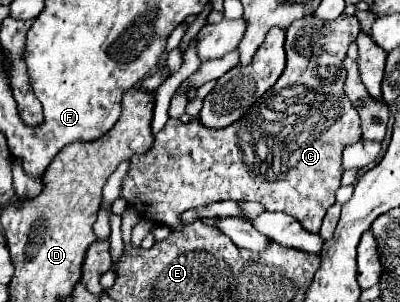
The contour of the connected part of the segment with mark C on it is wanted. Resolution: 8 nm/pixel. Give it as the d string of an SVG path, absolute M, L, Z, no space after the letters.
M303 17L299 21L295 21L289 29L287 29L287 41L285 41L285 51L287 51L287 67L283 71L283 75L277 79L277 83L239 119L235 121L233 125L229 127L223 127L223 129L207 129L205 125L199 125L199 119L191 119L189 123L181 123L179 119L169 119L167 125L157 133L155 137L155 143L153 147L143 153L143 155L135 155L131 157L131 169L127 173L127 177L123 179L123 189L121 189L121 197L127 199L129 205L135 205L137 213L141 217L147 217L147 219L153 219L155 223L165 223L173 229L181 229L179 225L179 215L183 211L189 211L193 207L199 207L199 205L207 205L207 203L213 203L213 201L223 201L223 199L231 199L231 201L259 201L263 203L263 207L267 211L283 211L291 217L295 217L309 233L319 233L319 227L321 227L321 221L323 221L323 215L325 211L335 203L335 191L339 189L339 181L341 181L341 151L345 145L351 145L351 143L357 143L361 139L361 127L359 127L359 115L355 113L355 107L351 105L349 99L345 99L343 95L343 57L347 53L347 47L357 39L361 27L359 27L359 21L355 17L337 17L335 21L319 21L317 17Z

